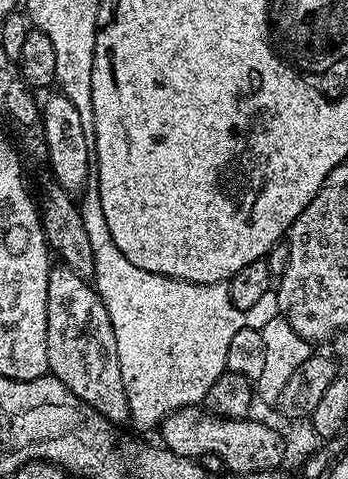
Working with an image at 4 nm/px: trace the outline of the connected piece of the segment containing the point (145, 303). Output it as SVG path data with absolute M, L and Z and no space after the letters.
M97 180L87 181L86 189L80 195L80 208L84 231L88 231L96 259L92 284L106 304L106 310L110 312L116 335L116 355L120 359L120 375L124 379L126 402L130 408L129 424L134 424L138 429L157 430L176 410L188 409L205 402L208 387L212 387L212 383L216 383L216 379L227 372L228 345L232 337L241 328L261 330L268 319L279 316L277 292L271 291L261 296L250 310L238 310L233 305L229 288L225 284L201 285L144 271L144 267L136 267L136 263L128 263L128 259L124 259L120 247L116 247L108 232L104 207L100 207Z

